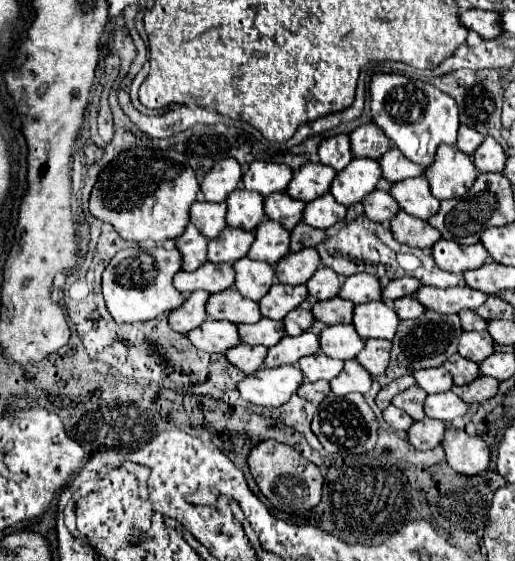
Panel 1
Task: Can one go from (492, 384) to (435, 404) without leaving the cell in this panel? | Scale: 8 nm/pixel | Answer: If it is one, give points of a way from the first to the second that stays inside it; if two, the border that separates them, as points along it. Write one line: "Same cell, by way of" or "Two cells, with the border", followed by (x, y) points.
Two cells, with the border (451, 390), (458, 397), (460, 397), (462, 401), (465, 401), (469, 405)

